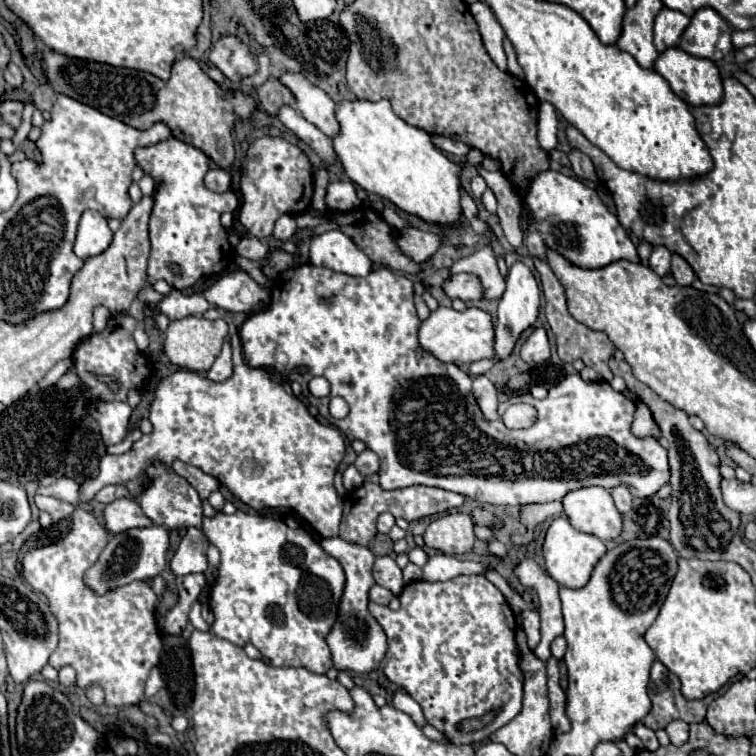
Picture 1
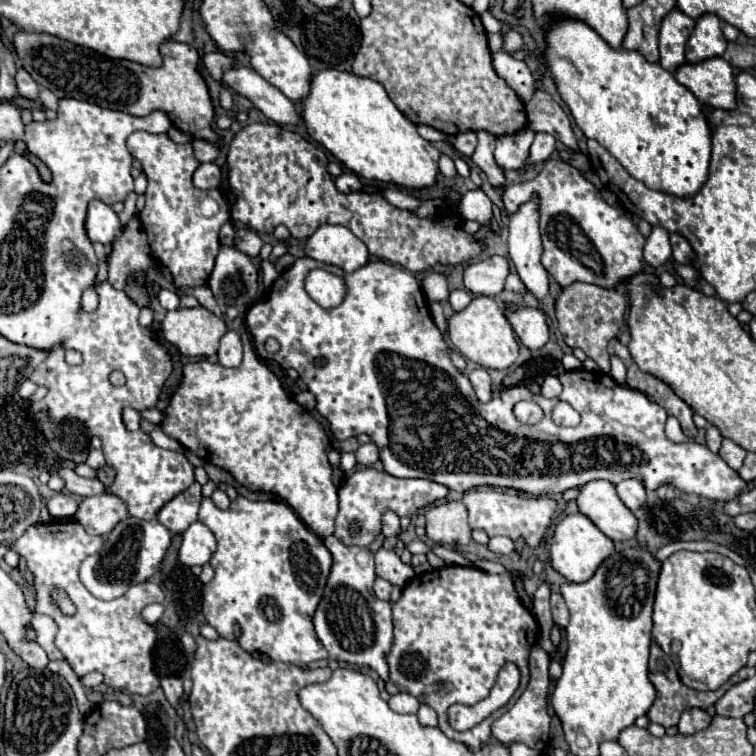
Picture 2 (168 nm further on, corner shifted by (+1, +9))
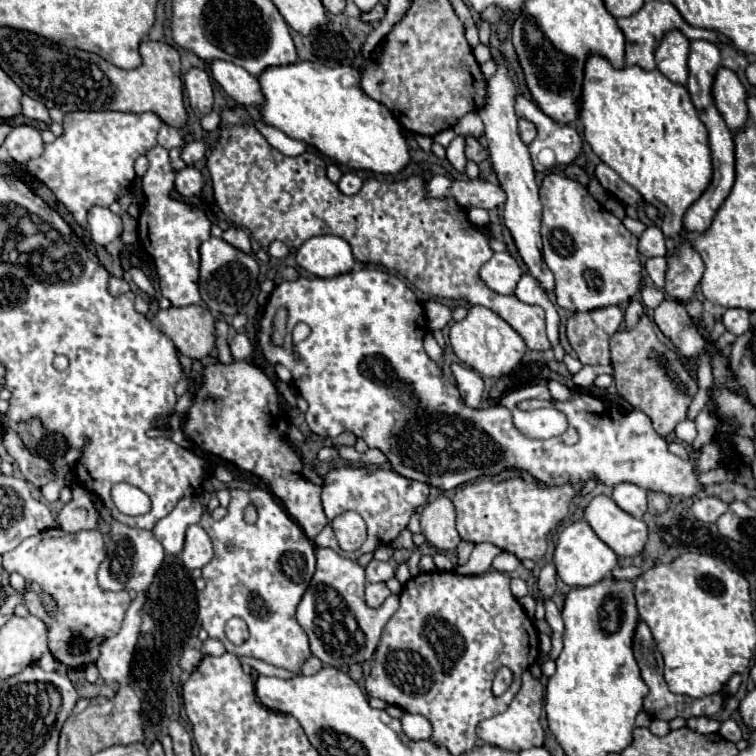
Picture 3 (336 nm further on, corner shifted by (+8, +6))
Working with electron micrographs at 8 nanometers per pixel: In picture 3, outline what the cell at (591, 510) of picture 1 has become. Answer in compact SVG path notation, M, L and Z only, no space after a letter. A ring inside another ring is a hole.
M598 495L586 507L586 521L594 533L620 557L636 557L648 541L648 525L622 511L610 497Z

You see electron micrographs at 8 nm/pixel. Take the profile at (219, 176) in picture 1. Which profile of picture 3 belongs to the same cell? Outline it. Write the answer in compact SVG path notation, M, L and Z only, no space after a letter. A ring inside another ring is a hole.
M192 165L184 167L180 173L176 173L174 189L182 197L196 197L196 195L200 195L200 189L202 189L202 173L196 167L192 167Z

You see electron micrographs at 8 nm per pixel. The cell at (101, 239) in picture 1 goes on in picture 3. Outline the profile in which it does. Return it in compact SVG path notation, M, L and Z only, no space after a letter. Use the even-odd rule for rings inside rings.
M92 207L88 213L88 231L94 243L108 245L122 235L122 217L106 207Z

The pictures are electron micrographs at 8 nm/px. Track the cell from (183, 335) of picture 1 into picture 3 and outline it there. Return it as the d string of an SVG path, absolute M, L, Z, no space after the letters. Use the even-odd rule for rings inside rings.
M204 305L160 309L154 325L168 335L176 349L190 359L204 359L212 353L216 341L216 317Z

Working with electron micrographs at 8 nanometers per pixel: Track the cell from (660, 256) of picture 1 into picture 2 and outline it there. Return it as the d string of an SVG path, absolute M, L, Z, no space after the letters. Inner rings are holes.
M655 226L651 236L647 238L645 244L645 264L651 268L659 268L663 266L669 258L671 258L671 244L669 244L669 232L665 228Z

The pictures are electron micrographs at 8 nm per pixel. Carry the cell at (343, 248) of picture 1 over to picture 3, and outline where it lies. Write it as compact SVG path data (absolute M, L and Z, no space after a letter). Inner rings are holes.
M336 235L308 239L296 251L296 263L316 277L336 277L354 267L350 245Z

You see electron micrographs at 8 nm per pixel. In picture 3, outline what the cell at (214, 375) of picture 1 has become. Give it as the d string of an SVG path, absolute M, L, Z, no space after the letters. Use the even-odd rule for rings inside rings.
M238 333L238 335L230 341L230 351L232 351L232 357L234 357L236 361L246 359L246 357L250 357L250 353L252 353L252 341L250 341L244 333Z

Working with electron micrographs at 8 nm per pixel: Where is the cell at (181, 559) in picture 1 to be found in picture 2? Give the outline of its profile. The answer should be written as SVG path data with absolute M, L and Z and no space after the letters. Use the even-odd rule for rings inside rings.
M193 522L183 532L179 560L185 566L203 566L209 562L215 548L217 544L215 544L215 536L211 534L211 530L201 522Z

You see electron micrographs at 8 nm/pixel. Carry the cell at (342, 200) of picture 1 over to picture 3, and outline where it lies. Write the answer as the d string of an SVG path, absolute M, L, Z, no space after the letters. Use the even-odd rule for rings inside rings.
M344 173L342 175L342 179L338 181L338 187L340 187L340 191L344 193L344 195L354 195L354 193L358 193L360 191L360 187L362 187L362 179L356 175L356 173Z

